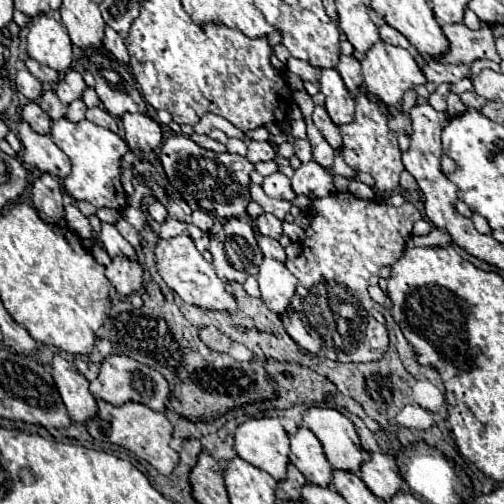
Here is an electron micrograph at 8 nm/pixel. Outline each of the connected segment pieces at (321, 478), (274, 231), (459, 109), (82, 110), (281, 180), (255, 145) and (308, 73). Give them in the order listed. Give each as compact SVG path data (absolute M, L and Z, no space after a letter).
M300 426L296 434L290 436L290 462L306 476L308 482L330 486L332 468L324 456L322 444L306 426Z
M260 214L256 218L256 228L260 234L272 236L276 240L282 236L282 222L274 214Z
M451 92L448 95L448 116L458 116L458 114L462 114L464 110L466 110L466 106L464 106L464 102L460 100L460 96Z
M78 98L78 100L74 100L72 104L68 104L68 114L66 114L66 118L70 120L70 122L80 122L82 118L84 118L84 114L86 114L86 104Z
M274 172L274 174L266 176L262 188L270 198L284 198L284 200L294 200L296 198L296 194L290 186L290 178L284 176L282 172Z
M248 142L248 154L246 158L254 164L254 162L268 162L276 158L276 150L268 144L268 142Z
M288 58L288 64L286 64L286 66L288 66L290 72L298 74L304 82L306 82L306 80L310 80L310 82L318 80L318 72L316 72L316 68L310 66L308 62L302 62L302 60L298 60L298 58Z

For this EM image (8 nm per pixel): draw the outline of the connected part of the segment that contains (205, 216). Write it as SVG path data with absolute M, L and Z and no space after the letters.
M196 208L196 210L192 212L192 222L194 222L200 230L210 230L210 228L212 228L212 218L210 218L210 214L208 214L206 210L200 210L200 208Z

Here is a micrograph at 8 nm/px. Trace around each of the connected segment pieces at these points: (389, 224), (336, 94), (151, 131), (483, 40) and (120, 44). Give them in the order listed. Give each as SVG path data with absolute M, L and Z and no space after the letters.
M332 194L326 198L312 198L310 226L306 228L306 238L302 240L302 252L296 260L288 260L286 268L298 278L296 294L290 300L290 310L282 314L282 322L292 340L318 356L326 356L336 362L370 362L380 360L388 348L388 330L382 322L374 318L374 310L382 310L370 294L368 286L378 284L380 268L394 264L408 238L412 236L412 226L420 220L420 212L412 202L404 202L400 208L378 204L372 200L362 200L352 194Z
M324 68L320 74L320 92L326 96L326 110L336 126L354 118L354 100L348 98L348 90L334 68Z
M124 114L122 118L124 140L130 150L150 152L162 144L162 130L158 122L146 114Z
M444 24L442 32L450 42L448 50L436 58L416 54L416 62L418 62L420 70L426 70L426 62L430 62L430 60L436 60L442 64L454 64L454 62L470 64L478 58L500 62L490 26L482 26L480 30L470 30L464 24Z
M106 26L106 30L104 30L104 48L106 48L108 52L112 52L118 60L128 62L126 44L124 44L122 36L120 36L116 30L110 30L110 26Z

